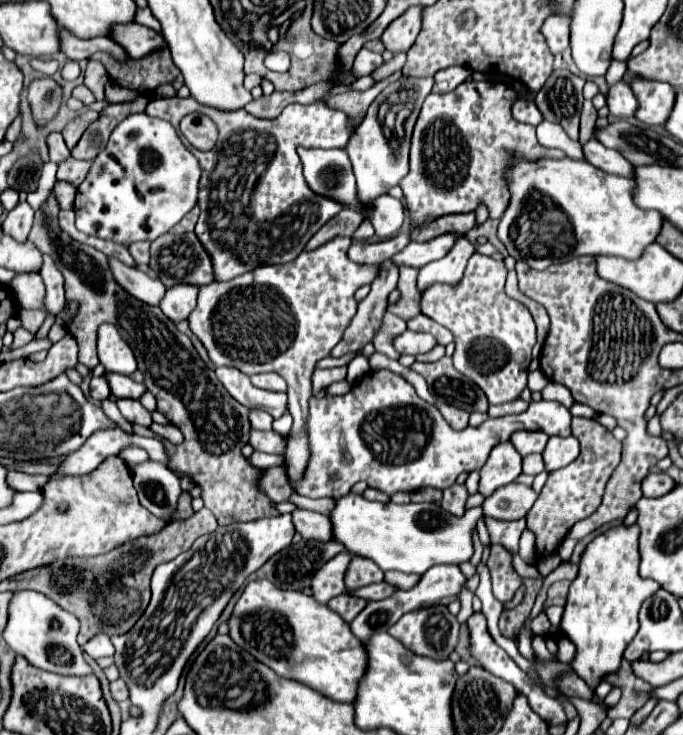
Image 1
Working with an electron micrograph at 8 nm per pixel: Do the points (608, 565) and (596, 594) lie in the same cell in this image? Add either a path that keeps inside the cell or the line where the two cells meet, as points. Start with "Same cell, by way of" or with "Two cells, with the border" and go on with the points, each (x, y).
Same cell, by way of (607, 582)

